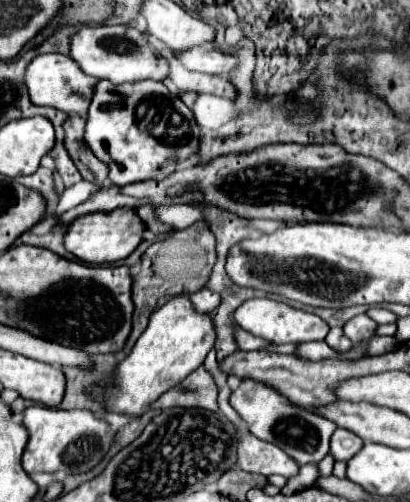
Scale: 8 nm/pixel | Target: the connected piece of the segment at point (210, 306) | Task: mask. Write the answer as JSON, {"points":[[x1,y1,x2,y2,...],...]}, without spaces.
{"points":[[207,288,191,294,189,298,191,298,193,306,195,306,199,312,211,312,211,310,215,310,215,308,221,304,221,296,219,296,217,292,213,292,213,290,207,290]]}

